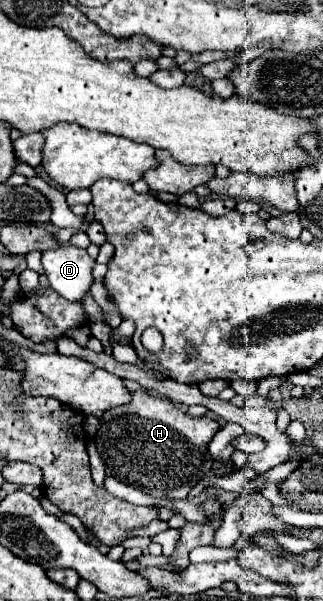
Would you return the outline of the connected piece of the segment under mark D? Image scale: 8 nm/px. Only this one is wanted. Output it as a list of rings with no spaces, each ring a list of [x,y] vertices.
[[[63,244],[57,250],[43,252],[43,268],[51,288],[69,302],[83,302],[93,284],[91,270],[95,260],[87,250]]]

